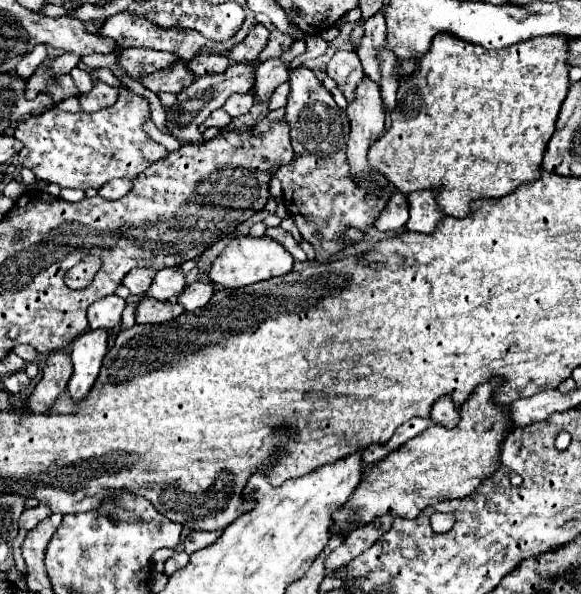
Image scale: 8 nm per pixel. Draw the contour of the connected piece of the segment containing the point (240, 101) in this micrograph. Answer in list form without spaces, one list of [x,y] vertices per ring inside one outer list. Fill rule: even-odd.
[[[253,93],[249,95],[231,95],[225,103],[225,111],[231,115],[231,117],[241,117],[243,113],[247,113],[253,105]]]

